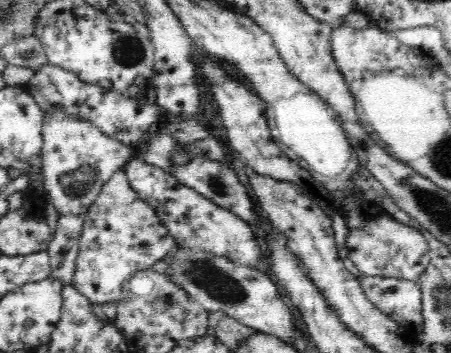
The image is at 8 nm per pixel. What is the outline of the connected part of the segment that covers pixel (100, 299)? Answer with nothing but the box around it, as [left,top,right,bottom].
[71,168,175,322]

